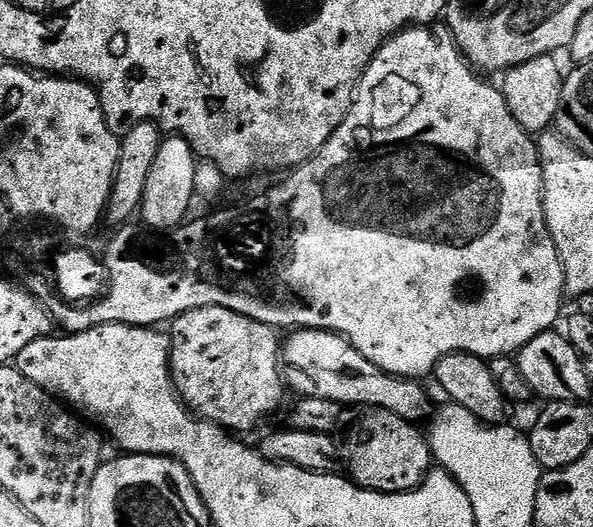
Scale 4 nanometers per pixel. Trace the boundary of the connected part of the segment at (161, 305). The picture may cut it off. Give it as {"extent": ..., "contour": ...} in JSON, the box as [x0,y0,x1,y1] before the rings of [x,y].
{"extent":[49,25,565,380],"contour":[[[412,25],[397,35],[391,36],[383,48],[378,51],[367,66],[366,73],[359,81],[357,94],[351,104],[351,111],[345,117],[342,125],[335,130],[333,137],[310,161],[294,168],[284,178],[285,187],[281,192],[275,192],[271,197],[271,211],[283,213],[285,221],[291,227],[293,239],[293,261],[287,269],[287,280],[291,282],[292,290],[299,291],[304,298],[304,304],[296,304],[288,308],[264,306],[249,298],[232,297],[224,291],[215,290],[195,281],[189,274],[153,275],[151,271],[131,263],[120,255],[122,238],[115,237],[107,247],[105,266],[109,282],[105,294],[86,305],[72,305],[66,301],[56,301],[49,307],[51,322],[60,332],[68,335],[85,333],[89,329],[97,329],[101,325],[129,325],[130,327],[158,328],[158,323],[170,324],[179,315],[189,313],[202,307],[221,307],[230,311],[239,311],[252,319],[258,316],[258,323],[265,323],[275,328],[282,323],[285,329],[306,329],[308,331],[334,331],[348,339],[373,365],[377,365],[385,373],[399,375],[403,379],[422,380],[422,375],[430,376],[435,366],[449,353],[464,351],[470,355],[479,355],[482,359],[492,357],[511,357],[520,351],[533,337],[542,331],[552,330],[558,324],[565,304],[565,288],[563,286],[563,266],[559,260],[557,249],[551,240],[551,234],[543,212],[543,162],[539,160],[539,148],[532,132],[517,125],[517,117],[509,109],[502,90],[491,83],[486,83],[463,58],[455,36],[440,25]]]}

